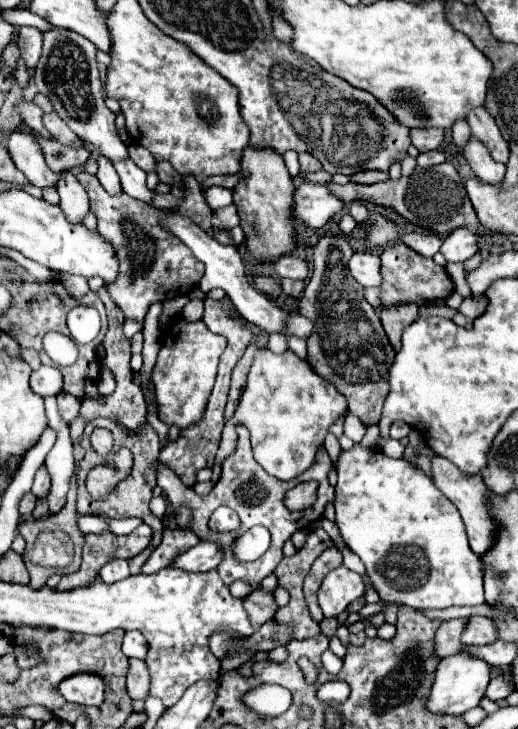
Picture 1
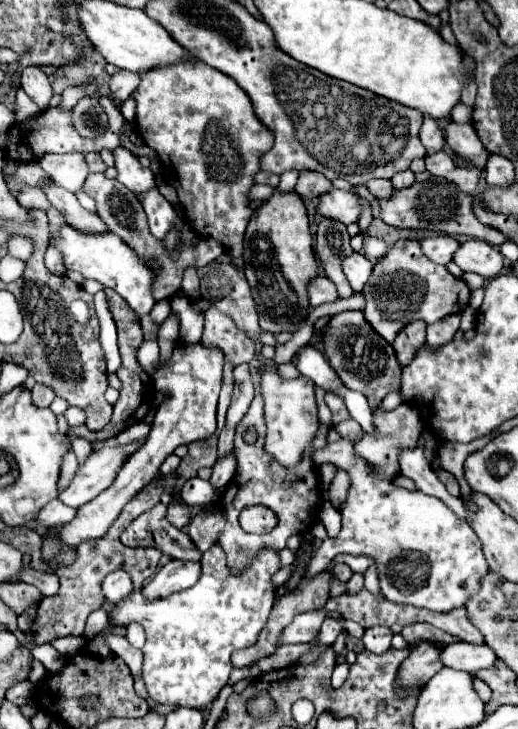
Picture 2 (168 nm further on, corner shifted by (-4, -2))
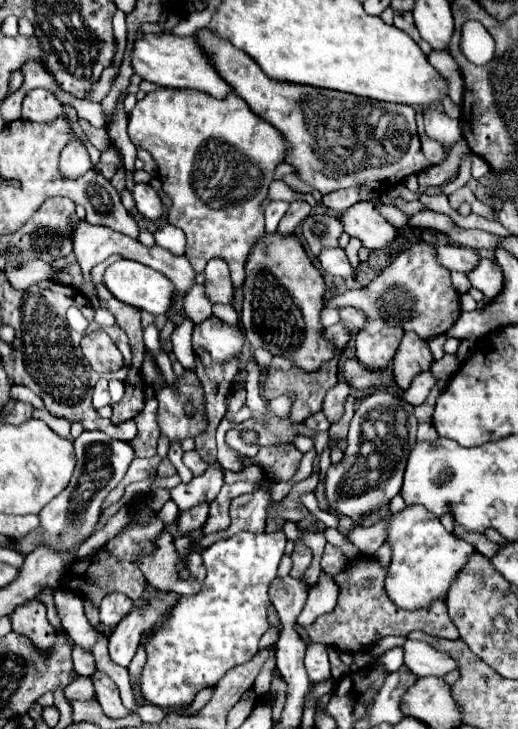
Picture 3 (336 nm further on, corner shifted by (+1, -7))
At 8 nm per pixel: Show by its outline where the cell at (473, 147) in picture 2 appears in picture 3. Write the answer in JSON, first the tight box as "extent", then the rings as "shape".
{"extent":[423,108,461,148],"shape":[[[427,108],[423,112],[425,118],[425,132],[429,138],[441,142],[445,148],[453,146],[457,140],[461,140],[461,126],[457,120],[451,120],[441,108]]]}

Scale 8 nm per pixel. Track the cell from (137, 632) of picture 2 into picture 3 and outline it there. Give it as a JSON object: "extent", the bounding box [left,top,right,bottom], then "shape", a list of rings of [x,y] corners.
{"extent":[109,592,177,668],"shape":[[[163,592],[159,598],[153,598],[149,604],[139,606],[135,610],[131,610],[121,624],[113,630],[113,634],[109,636],[109,656],[115,664],[127,668],[129,662],[133,660],[139,640],[141,640],[141,632],[147,628],[153,628],[155,622],[159,618],[163,618],[173,604],[177,602],[177,594],[175,592]]]}

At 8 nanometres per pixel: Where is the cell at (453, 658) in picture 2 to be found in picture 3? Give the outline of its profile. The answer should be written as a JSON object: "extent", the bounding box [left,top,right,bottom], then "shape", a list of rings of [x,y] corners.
{"extent":[403,640,457,678],"shape":[[[407,640],[403,650],[405,650],[405,666],[417,678],[445,676],[447,672],[457,668],[457,662],[451,656],[431,648],[429,644],[423,644],[417,640]]]}

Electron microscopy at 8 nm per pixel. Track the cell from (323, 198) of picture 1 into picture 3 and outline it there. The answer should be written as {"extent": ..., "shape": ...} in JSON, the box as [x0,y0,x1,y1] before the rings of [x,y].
{"extent":[341,202,399,250],"shape":[[[375,202],[353,204],[341,214],[341,222],[345,226],[345,232],[359,238],[369,250],[387,248],[399,236],[399,230],[379,214]]]}

